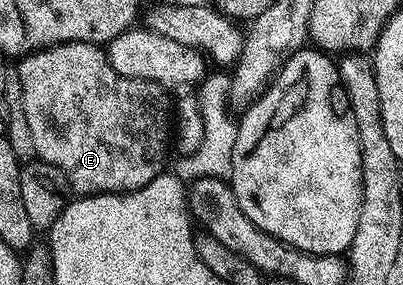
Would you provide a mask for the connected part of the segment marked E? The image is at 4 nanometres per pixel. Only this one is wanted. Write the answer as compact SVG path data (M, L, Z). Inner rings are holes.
M58 43L56 47L49 47L41 51L36 51L33 55L22 56L19 63L19 84L17 90L23 95L25 130L31 134L31 143L35 146L35 151L42 162L53 165L61 169L67 178L67 186L76 196L86 197L89 195L121 195L128 191L136 191L149 181L164 174L167 163L167 142L173 139L173 123L171 127L171 99L168 88L162 87L160 83L151 83L147 79L130 79L121 77L117 69L107 60L106 50L97 43Z

